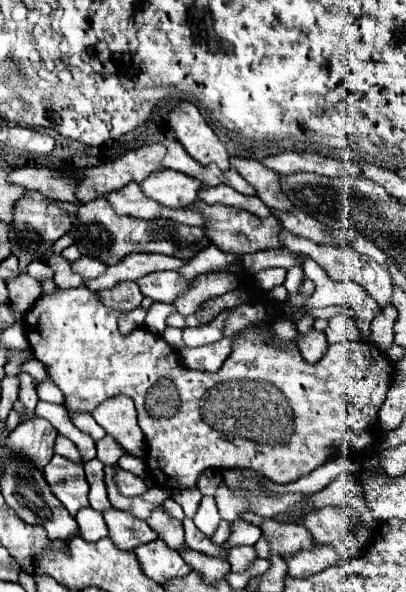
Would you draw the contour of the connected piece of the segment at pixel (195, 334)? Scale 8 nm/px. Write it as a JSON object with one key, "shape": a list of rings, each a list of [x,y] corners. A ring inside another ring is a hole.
{"shape":[[[225,309],[207,325],[199,325],[195,329],[191,329],[191,327],[183,329],[183,341],[187,341],[189,347],[199,347],[199,345],[209,345],[213,341],[219,341],[223,335],[227,315],[229,315],[229,311]]]}

